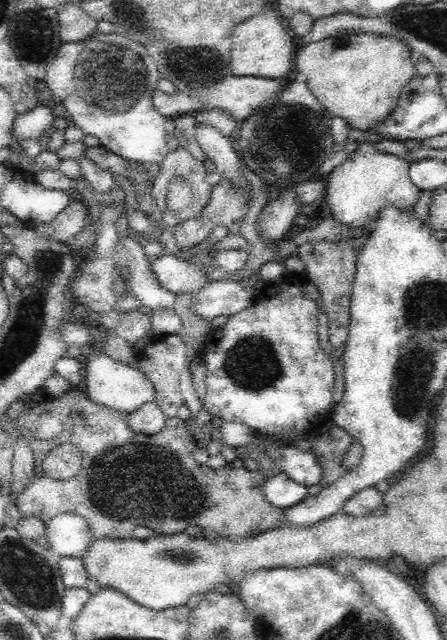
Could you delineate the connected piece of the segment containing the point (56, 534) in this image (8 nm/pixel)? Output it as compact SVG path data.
M63 513L51 518L44 530L51 550L62 558L81 559L94 538L87 521L75 513Z

